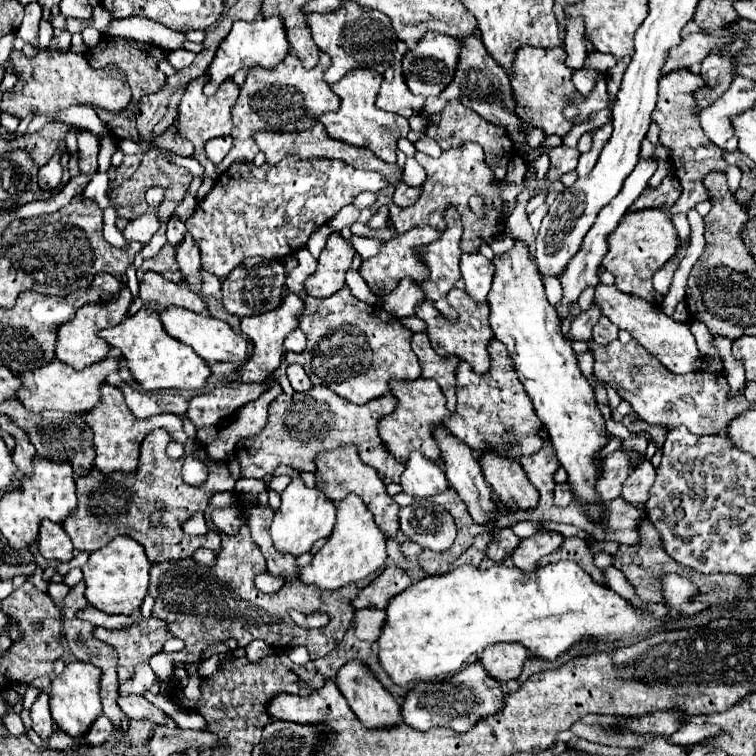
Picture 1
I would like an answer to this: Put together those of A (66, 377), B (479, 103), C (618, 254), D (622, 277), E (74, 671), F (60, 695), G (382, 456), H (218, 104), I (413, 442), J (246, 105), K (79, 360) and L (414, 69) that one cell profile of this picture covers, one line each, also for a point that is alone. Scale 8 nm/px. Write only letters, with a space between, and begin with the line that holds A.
A
B
C D
E F
G
H
I
J
K
L

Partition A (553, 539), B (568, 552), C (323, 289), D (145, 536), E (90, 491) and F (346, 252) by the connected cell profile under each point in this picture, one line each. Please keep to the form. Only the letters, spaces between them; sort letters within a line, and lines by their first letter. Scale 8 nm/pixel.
A
B
C F
D E

